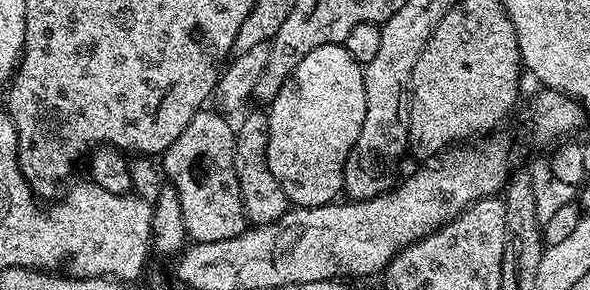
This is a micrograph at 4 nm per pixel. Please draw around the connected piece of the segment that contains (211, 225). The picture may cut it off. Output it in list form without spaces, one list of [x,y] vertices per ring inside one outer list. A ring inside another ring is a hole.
[[[201,111],[162,155],[162,173],[167,184],[178,191],[185,234],[196,243],[229,241],[246,228],[244,204],[234,167],[236,129],[219,111]],[[193,237],[193,238],[192,238]]]

